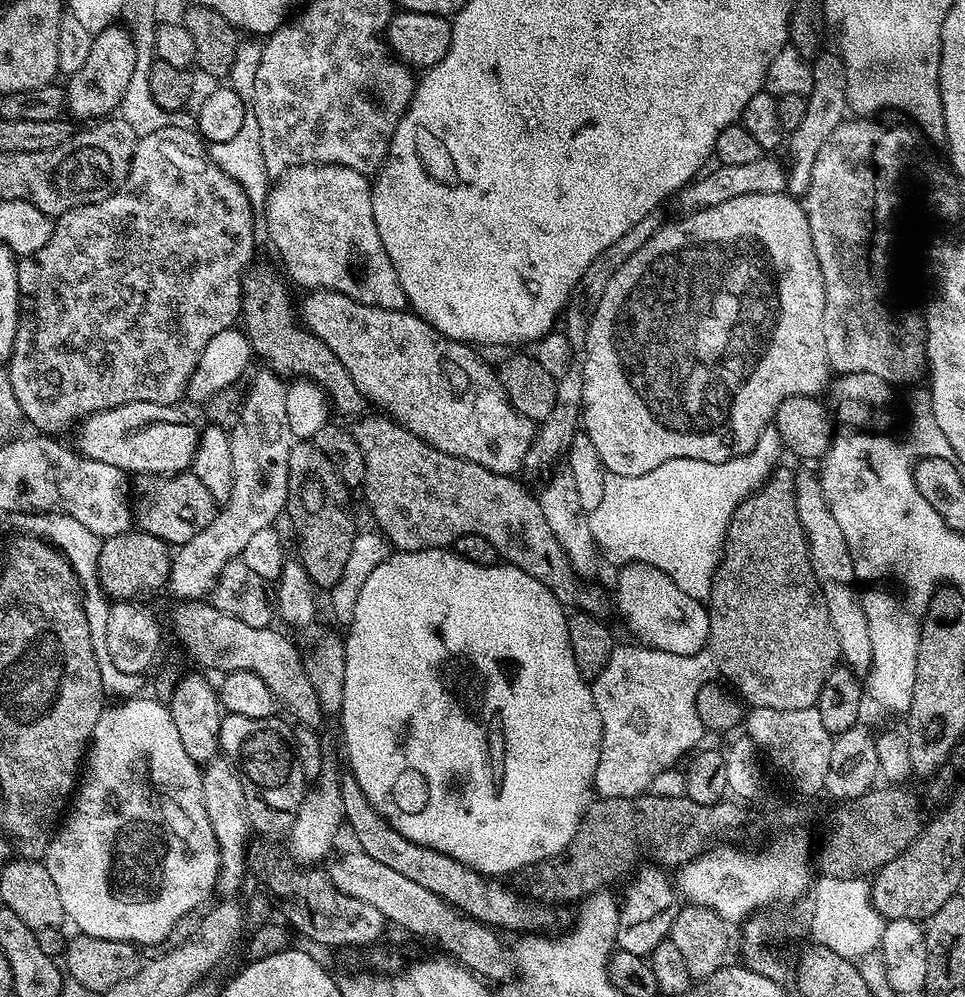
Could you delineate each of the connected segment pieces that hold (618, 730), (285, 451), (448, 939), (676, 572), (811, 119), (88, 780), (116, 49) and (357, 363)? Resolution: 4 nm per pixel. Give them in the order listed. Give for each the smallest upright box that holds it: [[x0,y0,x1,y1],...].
[[590,643,714,799],[166,370,294,602],[328,850,513,980],[589,443,770,601],[786,51,849,198],[42,698,220,944],[66,26,136,122],[298,290,537,478]]

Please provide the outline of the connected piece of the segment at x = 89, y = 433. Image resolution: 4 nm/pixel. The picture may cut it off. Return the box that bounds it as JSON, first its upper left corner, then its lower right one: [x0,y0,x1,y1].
[76,402,201,476]

